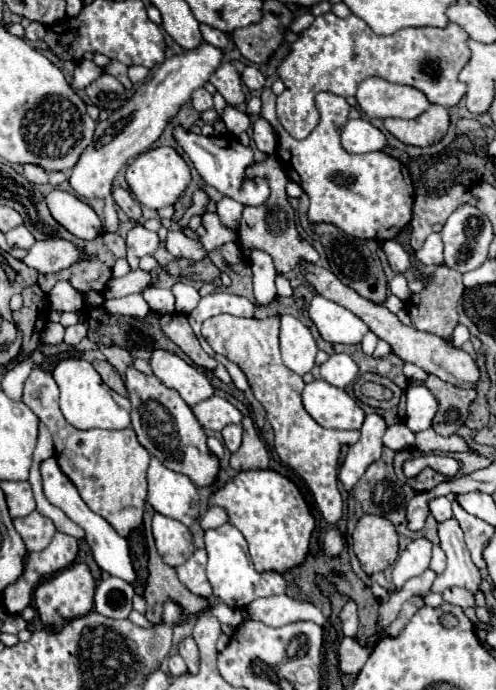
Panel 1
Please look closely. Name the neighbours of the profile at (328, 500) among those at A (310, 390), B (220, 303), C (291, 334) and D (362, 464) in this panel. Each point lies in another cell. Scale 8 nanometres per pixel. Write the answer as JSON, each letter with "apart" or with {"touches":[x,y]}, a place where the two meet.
{"A":{"touches":[315,420]},"B":{"touches":[214,316]},"C":{"touches":[280,351]},"D":{"touches":[337,473]}}

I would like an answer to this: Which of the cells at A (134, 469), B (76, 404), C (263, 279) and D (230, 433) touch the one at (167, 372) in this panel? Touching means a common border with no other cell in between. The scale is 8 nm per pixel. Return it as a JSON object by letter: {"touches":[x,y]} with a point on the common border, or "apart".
{"A":"apart","B":"apart","C":"apart","D":"apart"}

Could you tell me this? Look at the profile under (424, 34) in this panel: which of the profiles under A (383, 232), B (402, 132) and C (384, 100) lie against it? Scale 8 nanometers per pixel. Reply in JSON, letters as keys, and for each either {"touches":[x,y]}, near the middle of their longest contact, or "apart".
{"A":{"touches":[283,126]},"B":{"touches":[440,104]},"C":{"touches":[395,83]}}

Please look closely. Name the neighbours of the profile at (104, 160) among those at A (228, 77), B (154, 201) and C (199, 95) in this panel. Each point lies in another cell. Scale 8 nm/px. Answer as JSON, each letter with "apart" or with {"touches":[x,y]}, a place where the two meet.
{"A":{"touches":[213,71]},"B":{"touches":[138,154]},"C":{"touches":[194,90]}}

